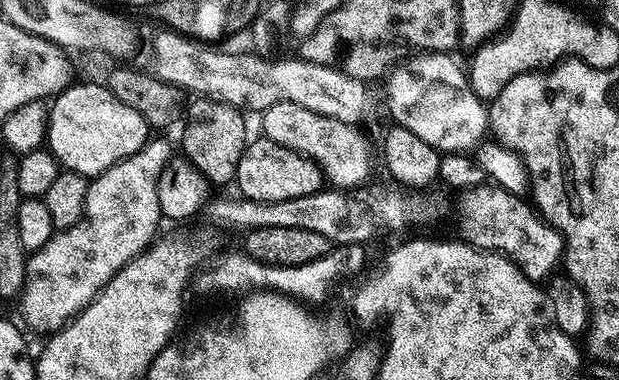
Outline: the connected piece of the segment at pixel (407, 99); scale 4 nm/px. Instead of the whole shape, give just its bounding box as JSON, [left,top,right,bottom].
[387,53,490,155]

